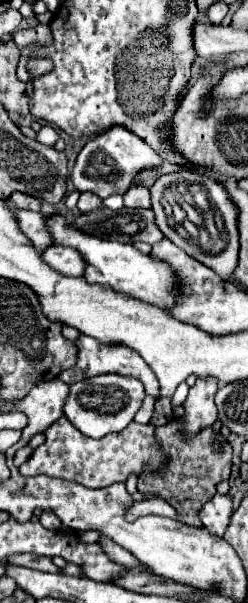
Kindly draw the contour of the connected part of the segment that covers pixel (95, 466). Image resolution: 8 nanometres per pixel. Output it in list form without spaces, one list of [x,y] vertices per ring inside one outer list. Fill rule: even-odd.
[[[59,418],[45,430],[45,444],[35,450],[35,454],[21,466],[21,474],[35,476],[47,474],[63,480],[73,480],[89,488],[105,488],[113,482],[125,482],[131,472],[141,472],[147,468],[159,470],[165,464],[165,452],[155,444],[151,424],[131,422],[125,432],[109,434],[101,440],[83,436],[67,418]]]

